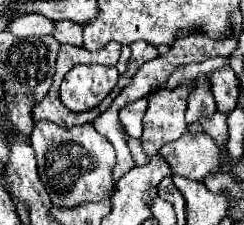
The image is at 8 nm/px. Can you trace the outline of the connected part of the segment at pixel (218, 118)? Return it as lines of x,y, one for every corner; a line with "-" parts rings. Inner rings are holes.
216,113
212,117
212,121
208,121
206,125
198,125
198,129
188,127
190,133
198,133
198,131
204,131
204,133
210,133
214,139
218,139
218,145
222,145
222,149
226,149
226,139
228,139
228,127
226,127
226,115
222,113

